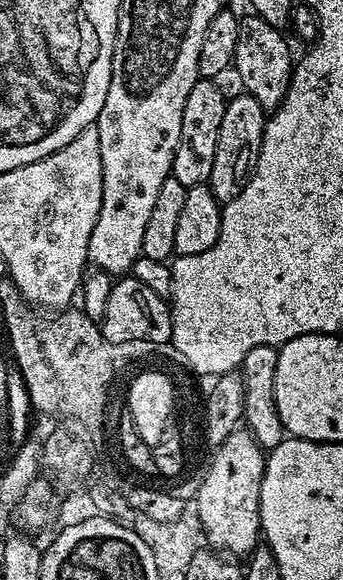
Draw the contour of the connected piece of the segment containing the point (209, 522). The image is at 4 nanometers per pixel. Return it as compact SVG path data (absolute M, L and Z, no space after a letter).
M236 429L225 438L223 444L214 448L211 464L199 483L199 492L195 495L193 510L199 517L201 535L207 539L212 548L220 553L226 553L231 557L250 556L261 539L259 529L259 498L261 497L261 477L263 476L263 464L265 462L264 448L251 436L246 429Z

